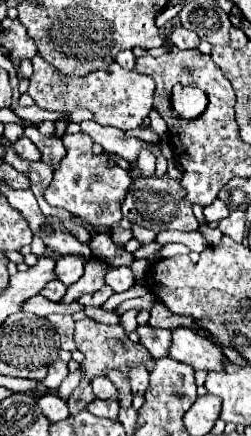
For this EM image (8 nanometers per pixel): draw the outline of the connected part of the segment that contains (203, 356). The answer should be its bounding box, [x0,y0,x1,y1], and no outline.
[169,328,225,370]

